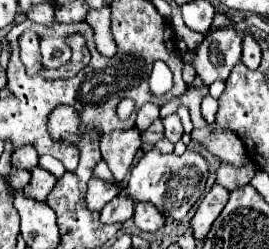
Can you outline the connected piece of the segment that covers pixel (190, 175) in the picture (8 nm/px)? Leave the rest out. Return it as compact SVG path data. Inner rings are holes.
M150 149L142 155L142 159L134 165L128 195L134 201L148 201L152 203L166 219L184 219L190 207L204 195L208 179L208 165L204 157L196 151L186 151L184 155L164 155L158 149ZM166 169L172 169L170 175Z

